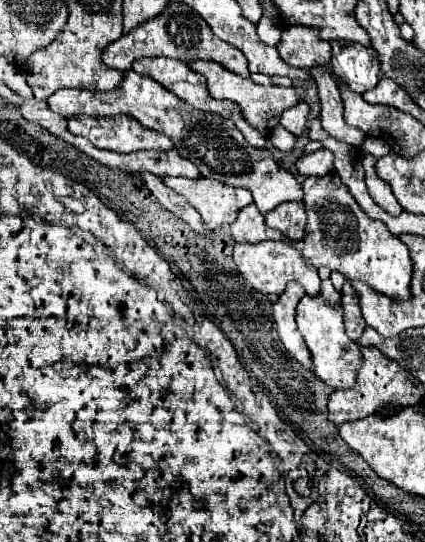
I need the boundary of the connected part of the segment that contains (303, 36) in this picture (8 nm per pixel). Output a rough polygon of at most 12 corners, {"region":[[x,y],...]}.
{"region":[[291,26],[277,50],[289,66],[327,66],[331,44],[317,30]]}

